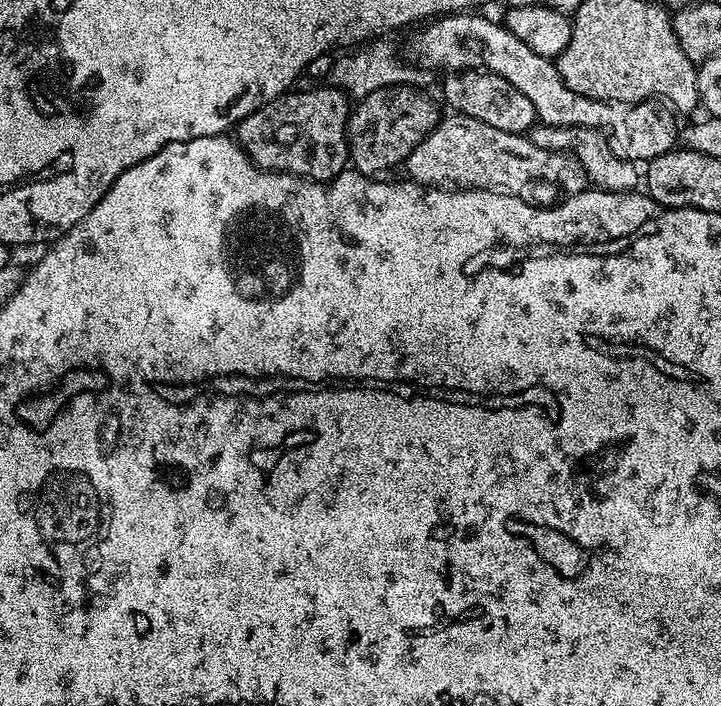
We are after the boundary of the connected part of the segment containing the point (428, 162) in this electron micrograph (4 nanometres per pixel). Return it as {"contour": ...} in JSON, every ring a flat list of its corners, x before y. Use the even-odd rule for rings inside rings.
{"contour":[[460,113,441,119,431,134,409,154,404,170,415,183,435,187,520,192,539,181,555,184,567,195,576,195,588,188,585,170,574,155,540,148,525,133,495,129]]}

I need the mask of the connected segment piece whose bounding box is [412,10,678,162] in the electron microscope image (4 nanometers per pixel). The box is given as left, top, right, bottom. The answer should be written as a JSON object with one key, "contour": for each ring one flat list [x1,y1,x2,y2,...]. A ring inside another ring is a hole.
{"contour":[[465,10,445,14,435,22,425,23,421,27,425,28,417,34,412,46,417,58,428,68,448,68,444,70,452,74,471,68,498,74,506,78,516,90,522,90,526,98,530,98,537,121,552,127,596,128,607,136,609,146,621,160,647,162,677,147,677,117,671,107,660,102,614,104,606,100,586,98,566,86,551,59,530,50,503,23,495,24,484,16,476,15,480,14]]}

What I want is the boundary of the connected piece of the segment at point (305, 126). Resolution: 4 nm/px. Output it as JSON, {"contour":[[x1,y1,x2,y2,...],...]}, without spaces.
{"contour":[[310,87,314,88,308,88,305,92,289,90,283,96,266,102,266,106,236,125,234,139,258,167,268,172,289,172,292,176,327,182,345,171,350,164,350,96,338,87]]}

